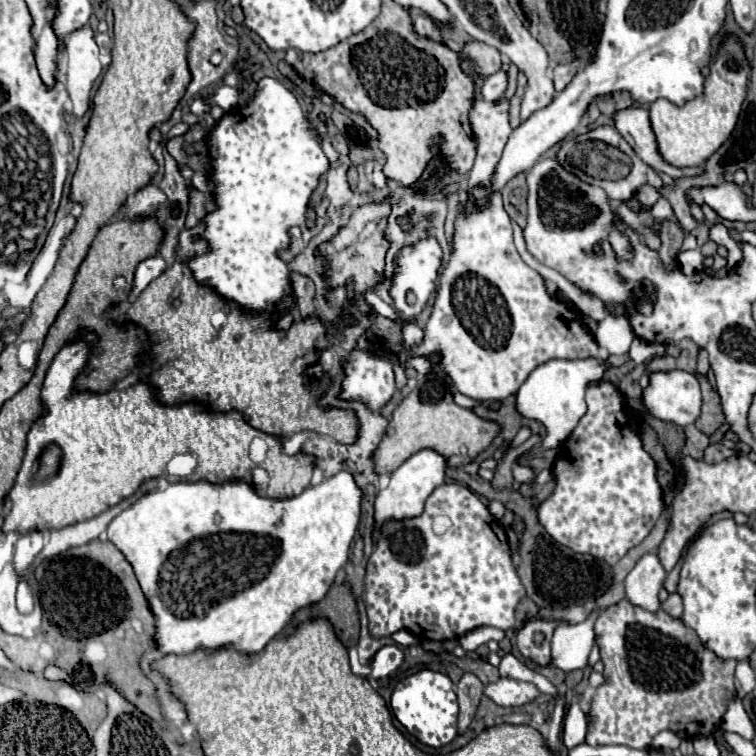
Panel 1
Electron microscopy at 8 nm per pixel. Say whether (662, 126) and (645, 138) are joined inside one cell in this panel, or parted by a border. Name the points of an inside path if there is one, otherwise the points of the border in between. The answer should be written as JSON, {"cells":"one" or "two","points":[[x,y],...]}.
{"cells":"two","points":[[649,111],[653,132],[655,132],[661,156],[664,156],[669,164],[679,168],[704,167]]}

